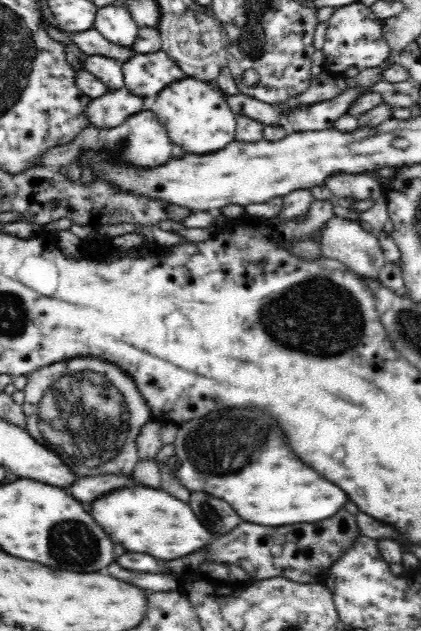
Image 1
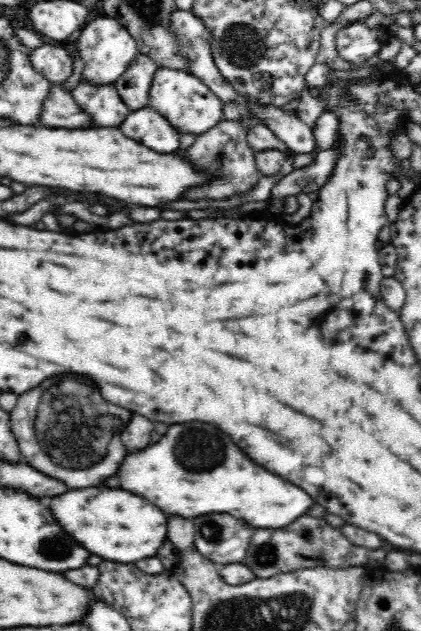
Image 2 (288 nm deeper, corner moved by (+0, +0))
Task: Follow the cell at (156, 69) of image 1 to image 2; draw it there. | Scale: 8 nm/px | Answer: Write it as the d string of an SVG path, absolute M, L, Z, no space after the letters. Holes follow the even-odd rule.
M140 54L128 66L126 74L116 82L118 96L122 98L122 102L132 112L150 106L150 88L152 88L152 82L154 82L154 72L158 68L160 66L154 60Z

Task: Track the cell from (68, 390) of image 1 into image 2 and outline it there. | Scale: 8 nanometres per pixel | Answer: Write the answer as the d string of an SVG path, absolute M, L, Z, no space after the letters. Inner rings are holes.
M60 374L48 378L34 390L24 392L18 398L16 410L10 414L10 422L22 458L38 472L62 480L68 488L100 486L102 480L116 474L116 470L120 468L118 464L124 460L126 454L126 446L120 438L120 432L124 430L124 426L128 426L128 410L120 410L120 406L112 406L112 402L104 402L104 398L100 398L100 390L96 390L90 380L76 374Z

